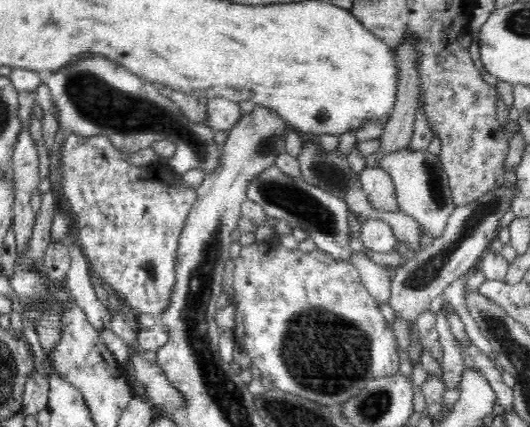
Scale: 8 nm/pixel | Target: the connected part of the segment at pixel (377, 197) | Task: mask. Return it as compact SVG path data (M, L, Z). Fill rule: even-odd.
M364 167L359 174L362 188L372 207L386 212L399 209L391 176L380 167Z

